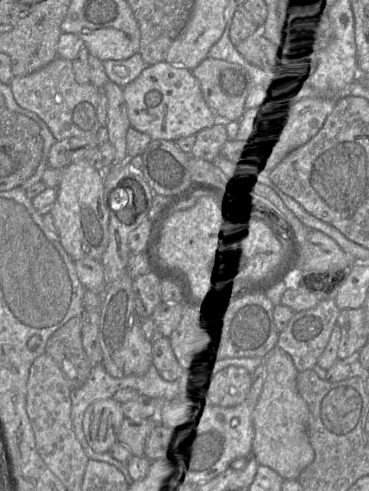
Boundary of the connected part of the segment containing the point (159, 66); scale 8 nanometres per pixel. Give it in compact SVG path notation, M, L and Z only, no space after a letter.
M166 61L148 65L135 80L123 87L123 98L130 126L148 134L151 139L176 141L192 134L195 135L219 122L219 117L205 101L200 84L192 71Z

